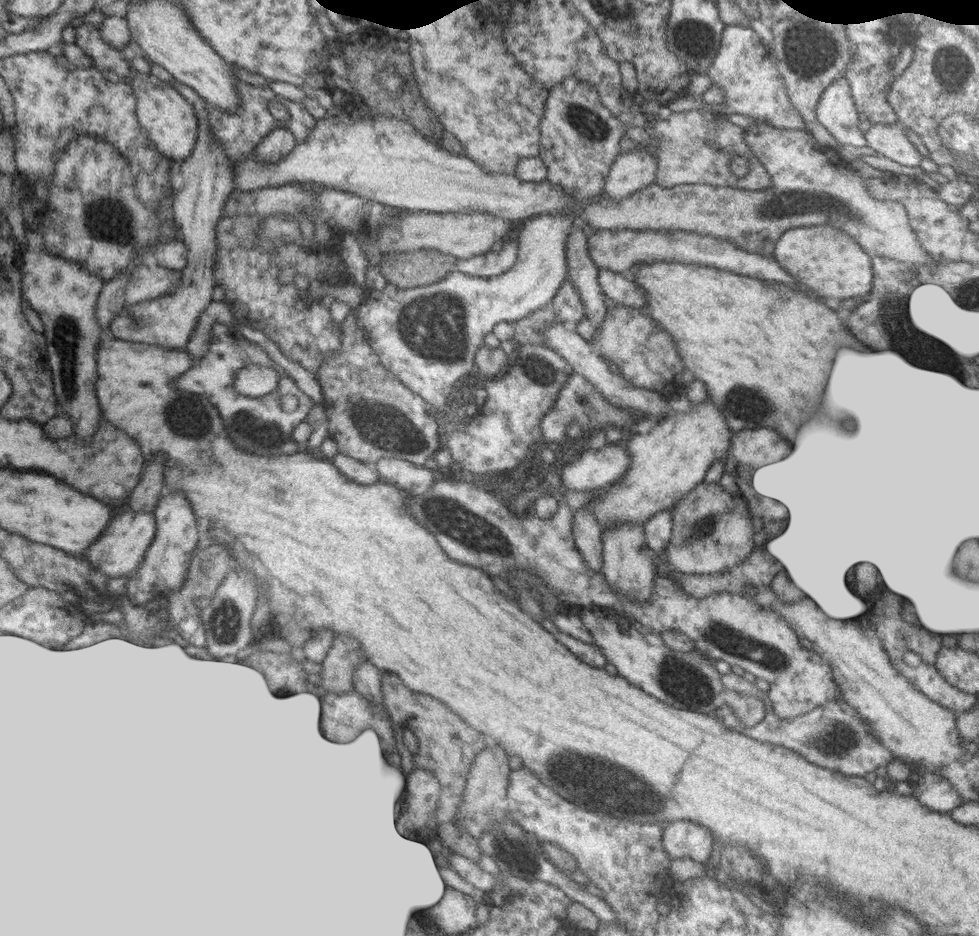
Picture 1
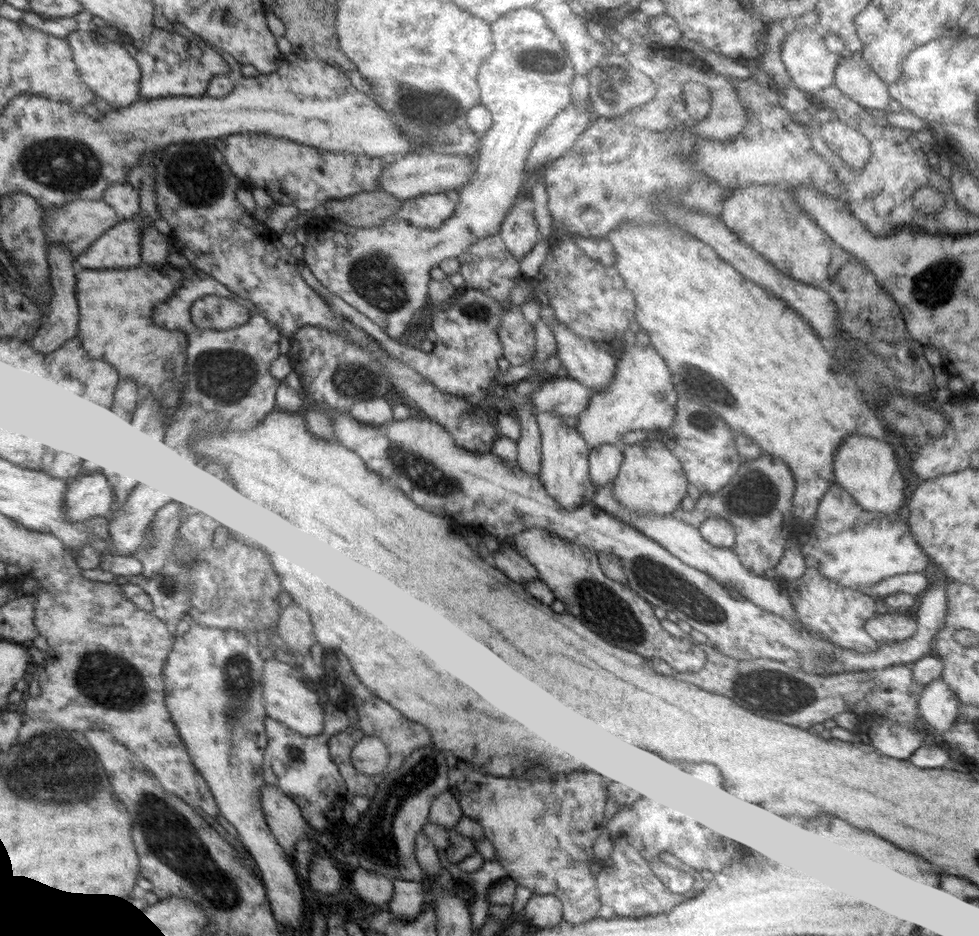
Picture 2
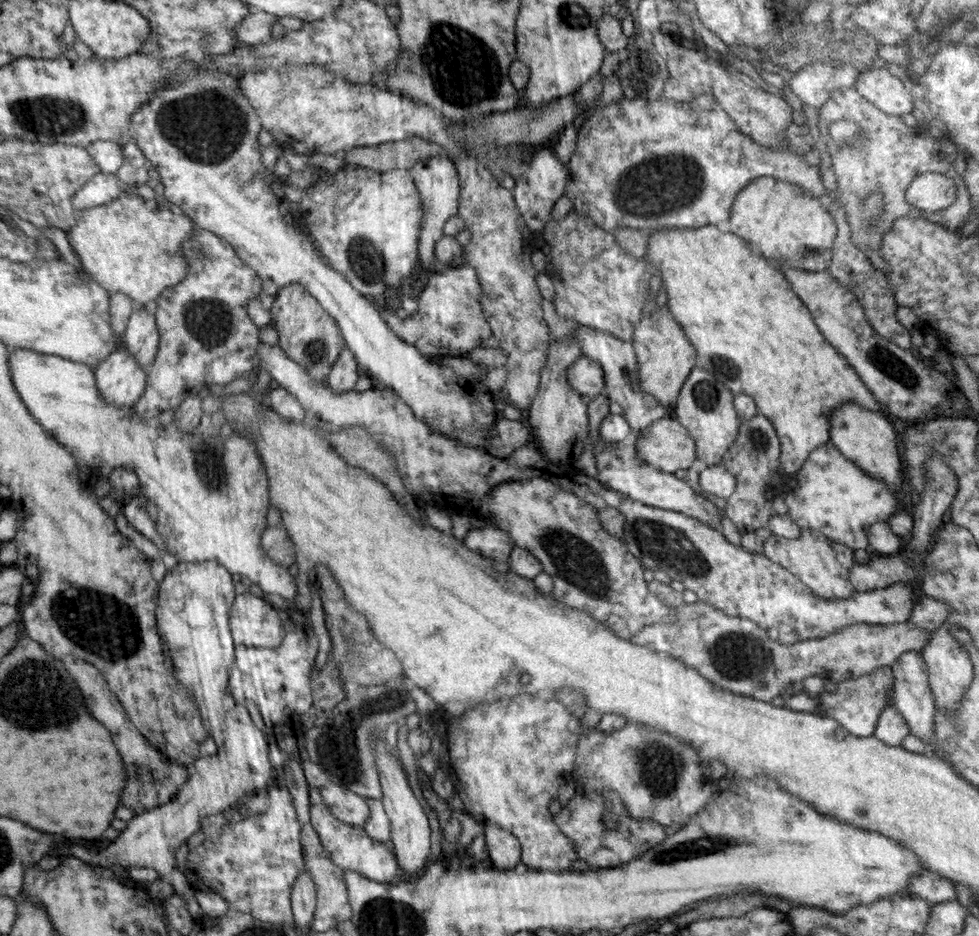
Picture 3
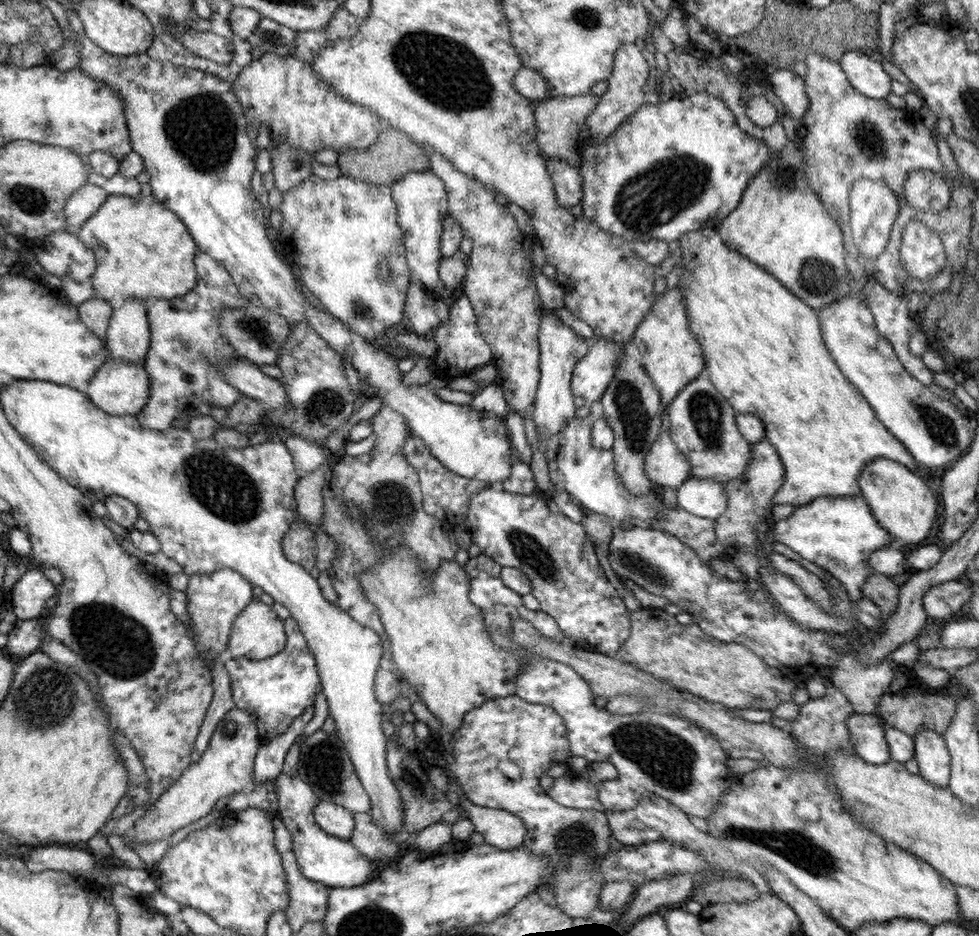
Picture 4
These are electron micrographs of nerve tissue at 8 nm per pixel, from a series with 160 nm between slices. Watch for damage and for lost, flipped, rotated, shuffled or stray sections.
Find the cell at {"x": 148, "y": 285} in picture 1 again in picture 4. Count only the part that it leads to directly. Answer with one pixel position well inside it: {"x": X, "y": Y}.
{"x": 25, "y": 186}

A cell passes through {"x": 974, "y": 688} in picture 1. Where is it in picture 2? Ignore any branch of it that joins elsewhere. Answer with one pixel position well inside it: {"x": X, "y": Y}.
{"x": 886, "y": 628}

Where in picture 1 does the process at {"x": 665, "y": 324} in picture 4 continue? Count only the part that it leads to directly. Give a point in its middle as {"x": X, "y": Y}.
{"x": 666, "y": 461}

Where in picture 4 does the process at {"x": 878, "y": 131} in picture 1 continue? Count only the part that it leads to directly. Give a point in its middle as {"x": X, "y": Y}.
{"x": 867, "y": 75}

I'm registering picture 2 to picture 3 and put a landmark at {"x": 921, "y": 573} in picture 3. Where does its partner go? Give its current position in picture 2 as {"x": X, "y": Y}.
{"x": 939, "y": 622}

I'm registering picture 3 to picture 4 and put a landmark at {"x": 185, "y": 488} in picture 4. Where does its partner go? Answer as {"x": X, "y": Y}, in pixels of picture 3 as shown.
{"x": 179, "y": 466}

